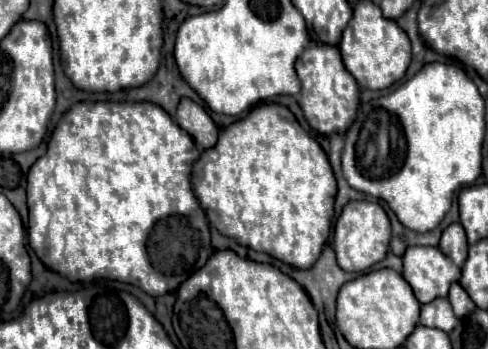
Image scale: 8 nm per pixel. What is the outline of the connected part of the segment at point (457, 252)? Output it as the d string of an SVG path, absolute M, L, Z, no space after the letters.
M455 222L443 230L439 250L445 256L449 256L457 266L463 266L463 262L467 258L467 248L469 248L467 236L465 236L465 230L459 222Z

